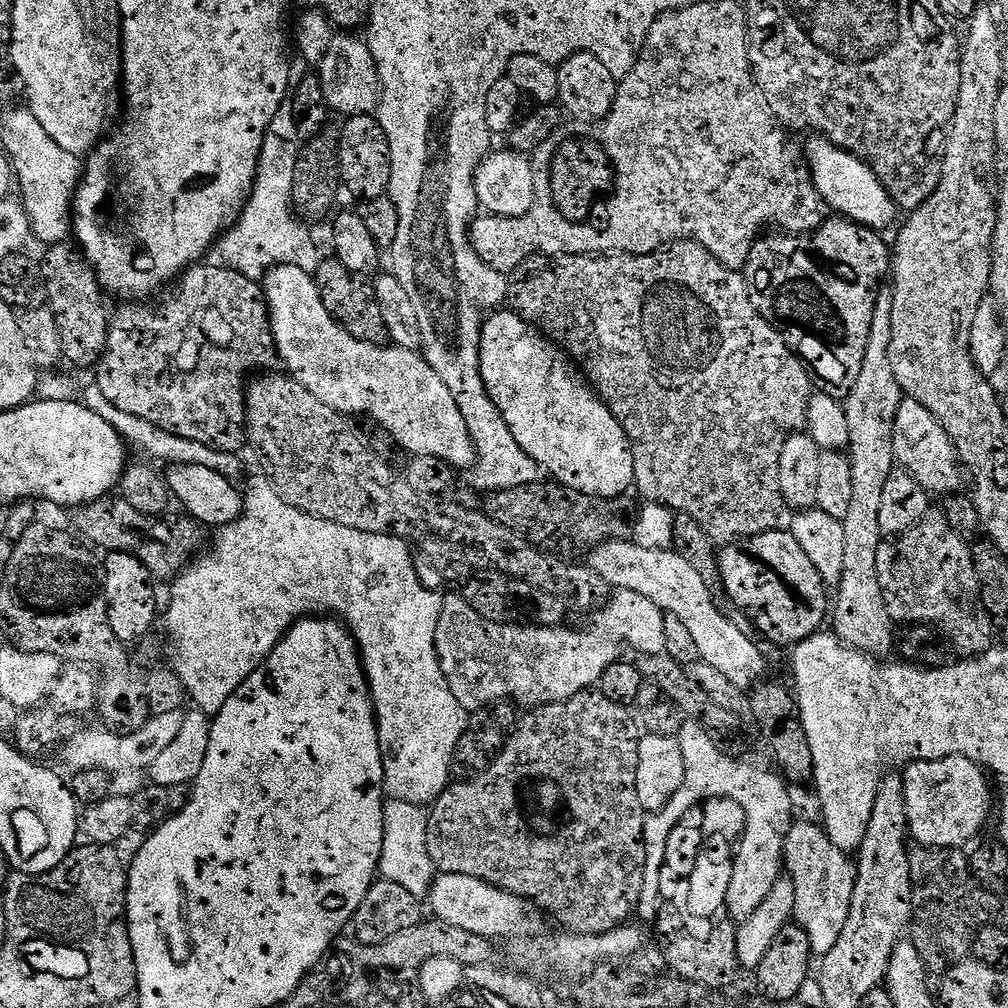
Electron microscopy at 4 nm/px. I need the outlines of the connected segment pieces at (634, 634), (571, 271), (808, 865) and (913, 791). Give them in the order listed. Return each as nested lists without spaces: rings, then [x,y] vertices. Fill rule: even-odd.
[[[620,590],[613,595],[607,611],[598,615],[596,624],[581,633],[497,627],[484,620],[444,620],[440,617],[440,656],[443,657],[444,670],[448,673],[456,696],[467,705],[482,705],[485,700],[505,695],[541,694],[551,699],[569,695],[574,697],[599,685],[605,670],[621,657],[620,650],[624,646],[632,647],[636,654],[663,653],[667,646],[665,615],[664,609],[650,602],[650,598]]]
[[[682,240],[667,245],[663,250],[651,252],[648,256],[589,254],[532,258],[515,276],[510,284],[510,300],[511,303],[516,303],[515,311],[549,340],[559,345],[579,365],[583,375],[606,401],[632,441],[632,453],[636,456],[634,488],[645,496],[645,501],[662,504],[676,514],[694,518],[720,546],[731,544],[733,540],[745,536],[757,536],[759,532],[773,531],[779,525],[776,523],[780,520],[780,508],[785,507],[784,495],[780,492],[780,452],[788,437],[807,418],[808,400],[814,393],[813,377],[804,361],[792,351],[792,345],[788,343],[785,333],[781,329],[779,332],[756,309],[756,304],[752,301],[753,289],[743,271],[723,264],[714,253],[706,251],[696,241]]]
[[[800,819],[793,823],[784,843],[784,862],[787,875],[794,882],[795,923],[799,924],[802,930],[806,930],[813,953],[823,958],[830,950],[834,950],[838,938],[842,938],[842,930],[846,927],[846,918],[850,914],[850,902],[854,898],[856,864],[848,861],[851,860],[849,853],[838,850],[838,846],[830,842],[827,831],[819,823],[816,824]]]
[[[959,754],[937,760],[914,760],[903,771],[904,797],[907,802],[908,830],[916,829],[920,840],[932,844],[971,845],[971,840],[984,828],[992,808],[992,792],[988,786],[989,773],[977,761]]]

